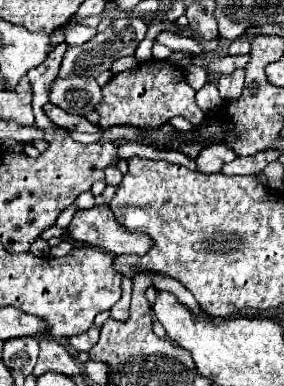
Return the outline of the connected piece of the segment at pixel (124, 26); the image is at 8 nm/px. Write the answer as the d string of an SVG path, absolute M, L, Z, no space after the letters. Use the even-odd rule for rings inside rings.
M124 17L124 19L114 19L106 31L98 33L96 37L92 37L88 43L84 45L78 45L78 47L68 47L64 59L62 59L62 65L60 65L60 71L58 71L58 77L60 79L66 79L66 77L72 77L72 75L90 75L90 77L98 77L102 71L110 69L112 63L120 57L126 57L126 55L134 55L138 43L144 39L146 35L146 23L138 17Z

